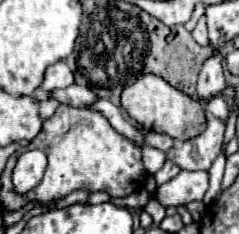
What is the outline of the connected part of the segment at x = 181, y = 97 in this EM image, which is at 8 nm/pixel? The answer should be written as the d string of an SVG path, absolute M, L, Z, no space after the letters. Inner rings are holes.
M144 74L144 78L136 80L132 86L126 86L122 92L122 108L134 118L144 130L164 132L176 140L188 140L200 134L206 126L204 108L198 100L190 98L188 94L172 88L164 78L156 74Z

